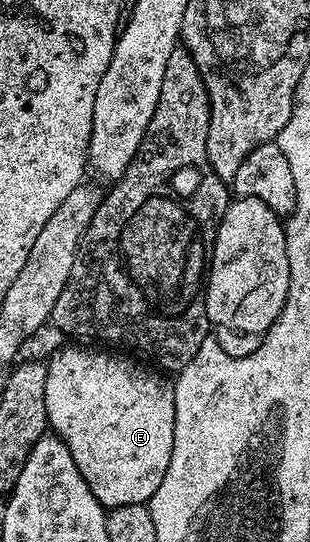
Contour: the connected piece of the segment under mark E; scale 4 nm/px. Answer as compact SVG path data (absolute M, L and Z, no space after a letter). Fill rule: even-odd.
M69 344L62 350L54 352L47 358L47 384L45 385L45 403L47 404L47 422L52 433L61 438L67 444L83 480L87 480L87 488L99 500L99 504L106 508L115 506L139 506L148 503L150 496L163 484L163 476L167 476L167 464L171 464L171 452L173 451L173 441L175 440L175 392L173 382L170 379L160 378L157 374L152 374L141 362L136 362L128 353L112 354L112 349L101 348L92 350L89 344Z

